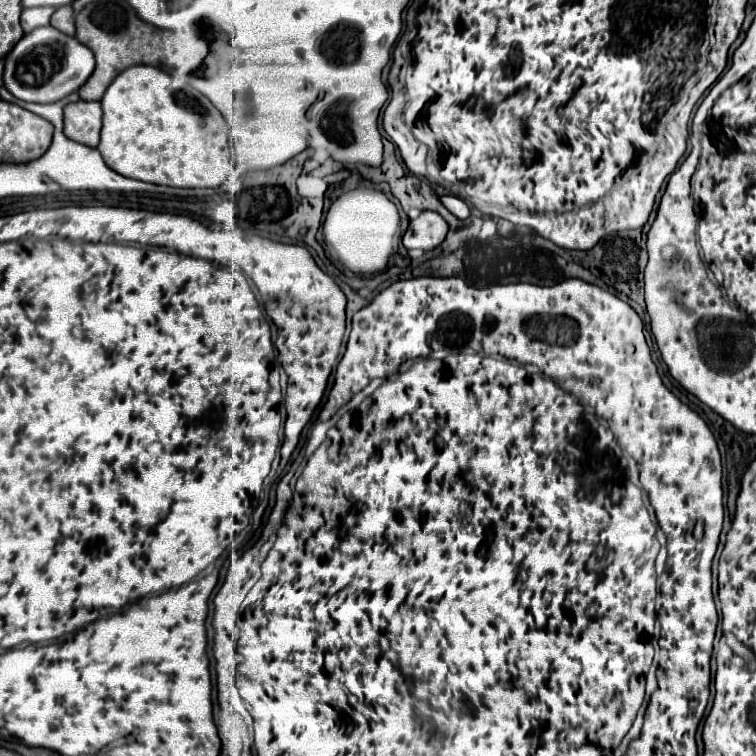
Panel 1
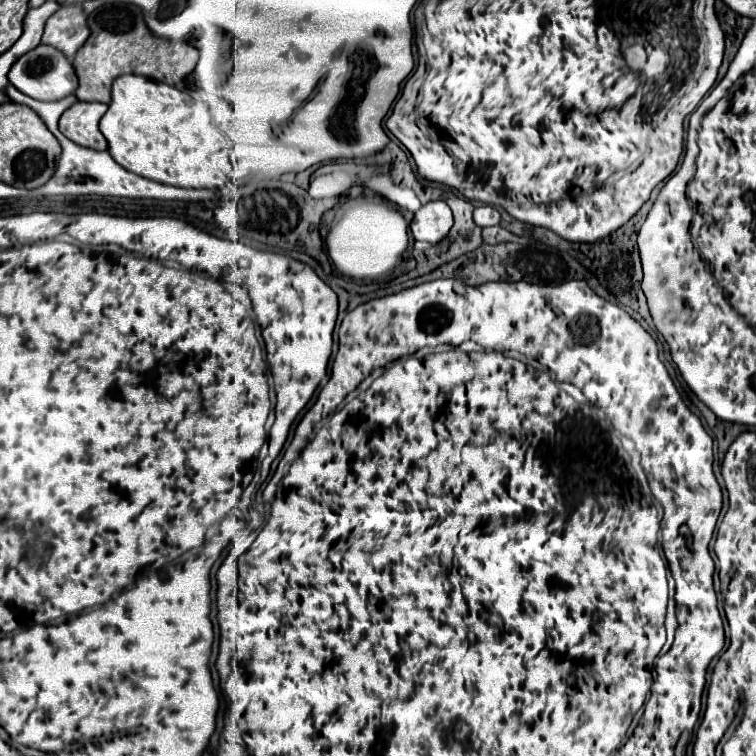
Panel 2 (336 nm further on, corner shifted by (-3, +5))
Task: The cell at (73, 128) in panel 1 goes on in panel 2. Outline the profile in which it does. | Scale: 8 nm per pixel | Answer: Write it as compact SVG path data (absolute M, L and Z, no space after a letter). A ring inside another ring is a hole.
M73 103L59 119L59 131L77 145L105 151L107 141L99 131L99 119L107 111L105 103Z

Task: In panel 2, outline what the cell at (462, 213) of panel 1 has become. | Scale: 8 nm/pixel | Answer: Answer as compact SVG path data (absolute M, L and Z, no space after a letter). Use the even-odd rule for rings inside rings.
M479 205L473 211L473 219L479 227L489 227L499 223L499 211L493 205Z

